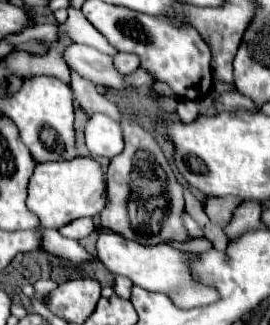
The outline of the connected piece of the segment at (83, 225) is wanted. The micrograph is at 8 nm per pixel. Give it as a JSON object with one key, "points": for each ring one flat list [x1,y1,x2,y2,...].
{"points":[[77,218,73,220,71,224,59,228,59,232,67,238,73,238,73,240,81,240,81,238,87,238,91,232,95,230,95,222,91,218]]}

